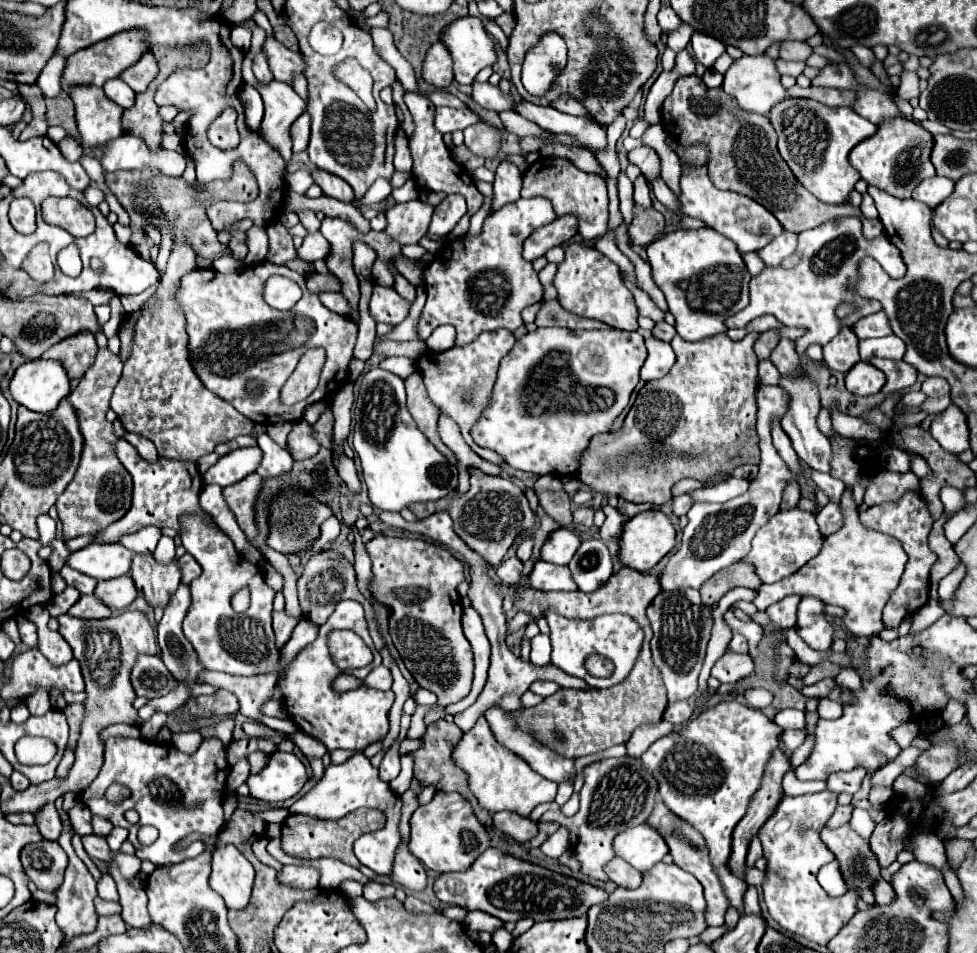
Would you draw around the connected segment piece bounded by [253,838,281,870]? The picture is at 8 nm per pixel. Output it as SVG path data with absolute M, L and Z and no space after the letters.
M259 838L259 840L255 840L255 842L253 842L253 852L255 852L255 856L257 856L263 864L273 866L275 870L281 870L281 864L279 864L275 858L269 856L269 852L267 852L267 844L269 844L267 838Z

